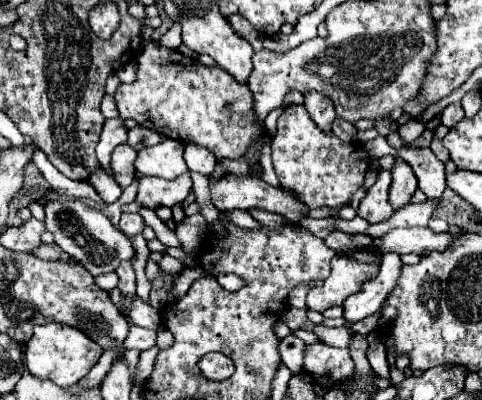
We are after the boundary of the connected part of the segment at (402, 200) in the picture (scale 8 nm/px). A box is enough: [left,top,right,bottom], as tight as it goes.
[390,159,418,209]

